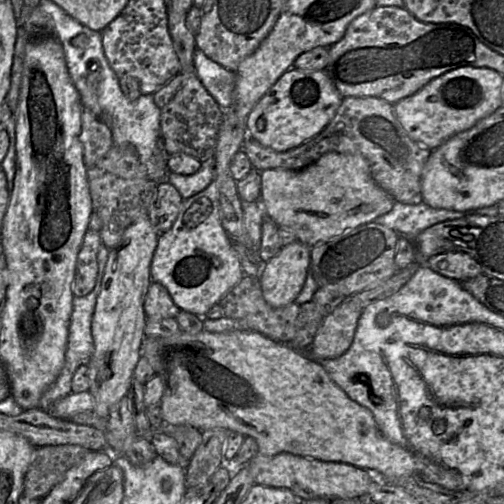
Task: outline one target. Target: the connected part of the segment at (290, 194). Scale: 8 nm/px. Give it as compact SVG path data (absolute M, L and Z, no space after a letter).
M329 152L301 170L266 169L261 174L261 204L279 228L290 230L298 241L313 247L328 242L354 229L367 224L388 213L395 200L374 181L368 161L359 154Z

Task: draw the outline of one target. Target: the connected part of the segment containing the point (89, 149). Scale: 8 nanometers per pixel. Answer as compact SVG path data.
M85 107L81 118L81 142L87 169L93 167L113 145L109 126Z

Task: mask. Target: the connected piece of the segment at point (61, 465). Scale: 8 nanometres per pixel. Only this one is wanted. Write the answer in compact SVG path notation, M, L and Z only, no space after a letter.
M74 444L36 447L24 476L23 494L31 499L44 498L89 451Z

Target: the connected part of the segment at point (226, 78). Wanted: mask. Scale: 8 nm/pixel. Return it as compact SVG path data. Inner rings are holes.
M200 49L195 50L193 58L197 77L205 89L221 109L231 110L235 88L235 72L228 71L212 61Z

